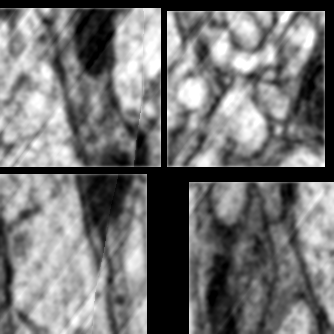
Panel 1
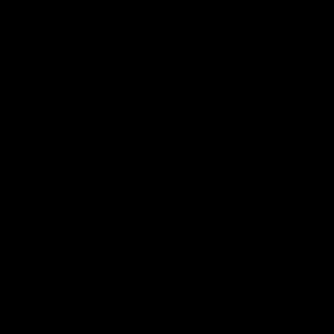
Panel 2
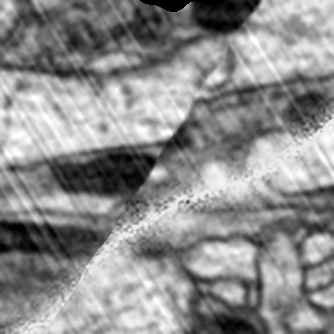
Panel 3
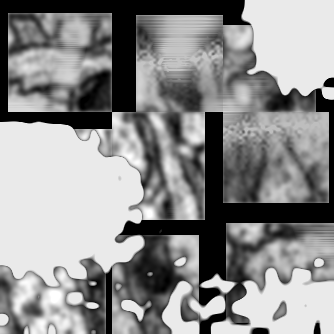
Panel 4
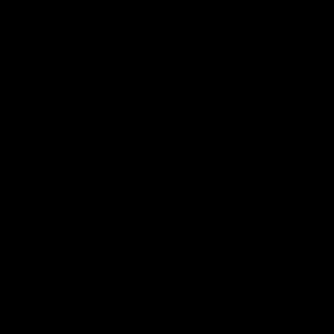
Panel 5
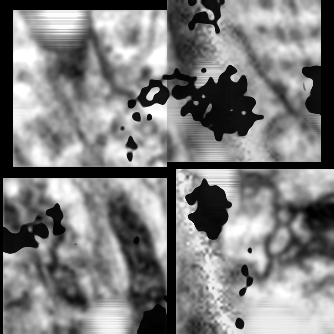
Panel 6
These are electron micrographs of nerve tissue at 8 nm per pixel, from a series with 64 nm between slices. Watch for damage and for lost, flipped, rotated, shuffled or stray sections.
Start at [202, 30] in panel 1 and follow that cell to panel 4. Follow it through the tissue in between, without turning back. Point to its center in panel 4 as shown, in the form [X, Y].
[37, 68]

